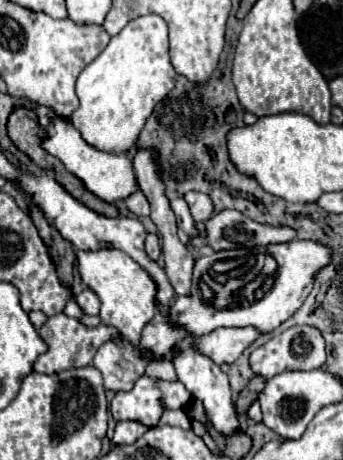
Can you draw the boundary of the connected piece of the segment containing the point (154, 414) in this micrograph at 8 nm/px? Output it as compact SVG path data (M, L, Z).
M142 376L132 390L116 392L110 402L110 412L116 422L138 420L146 426L156 426L162 408L186 408L192 394L180 382L160 382Z

